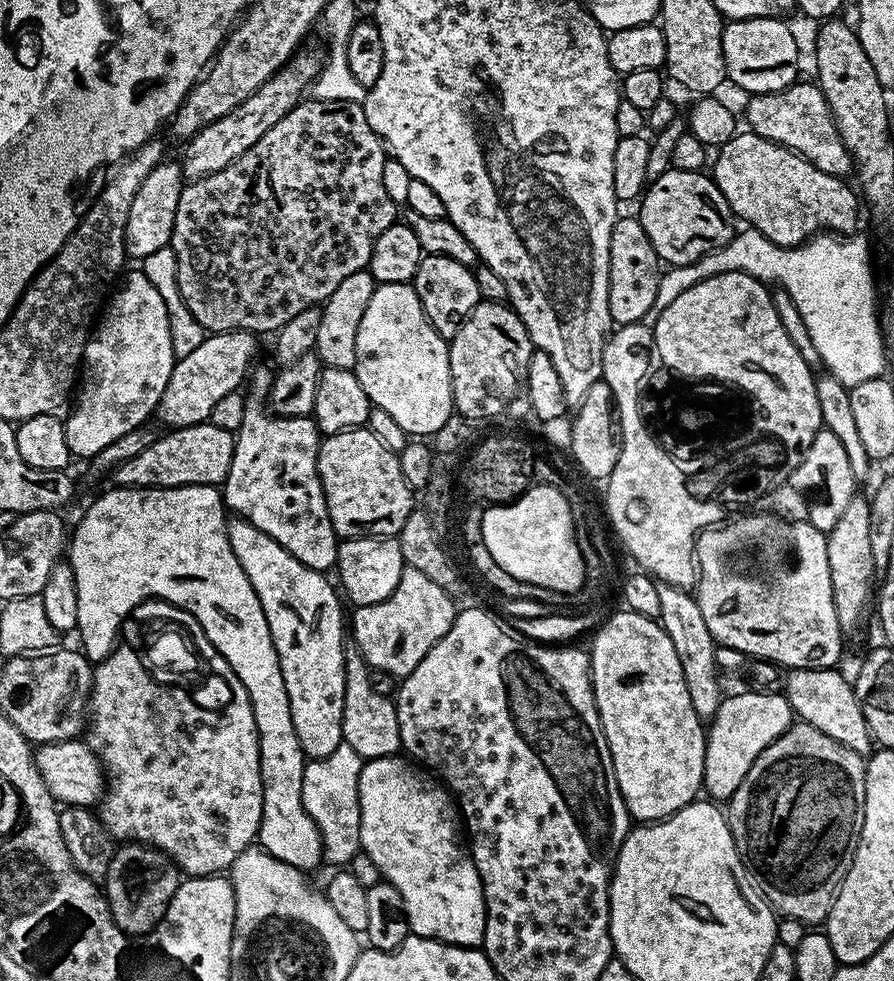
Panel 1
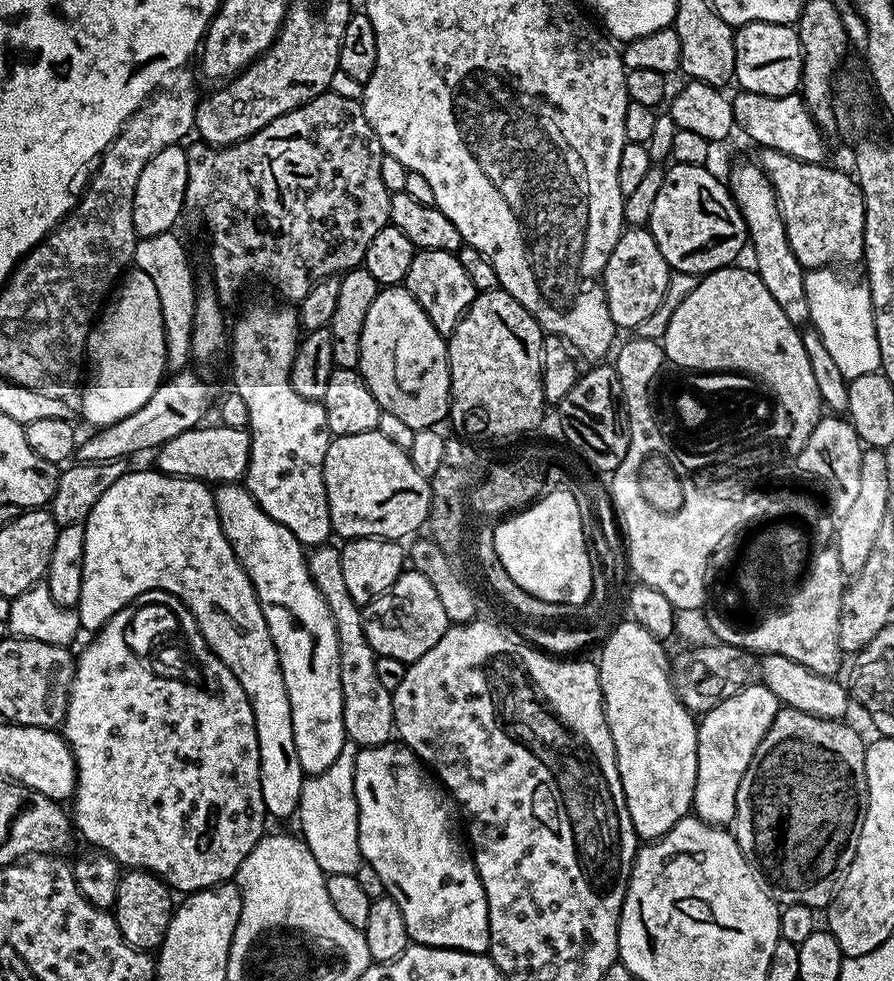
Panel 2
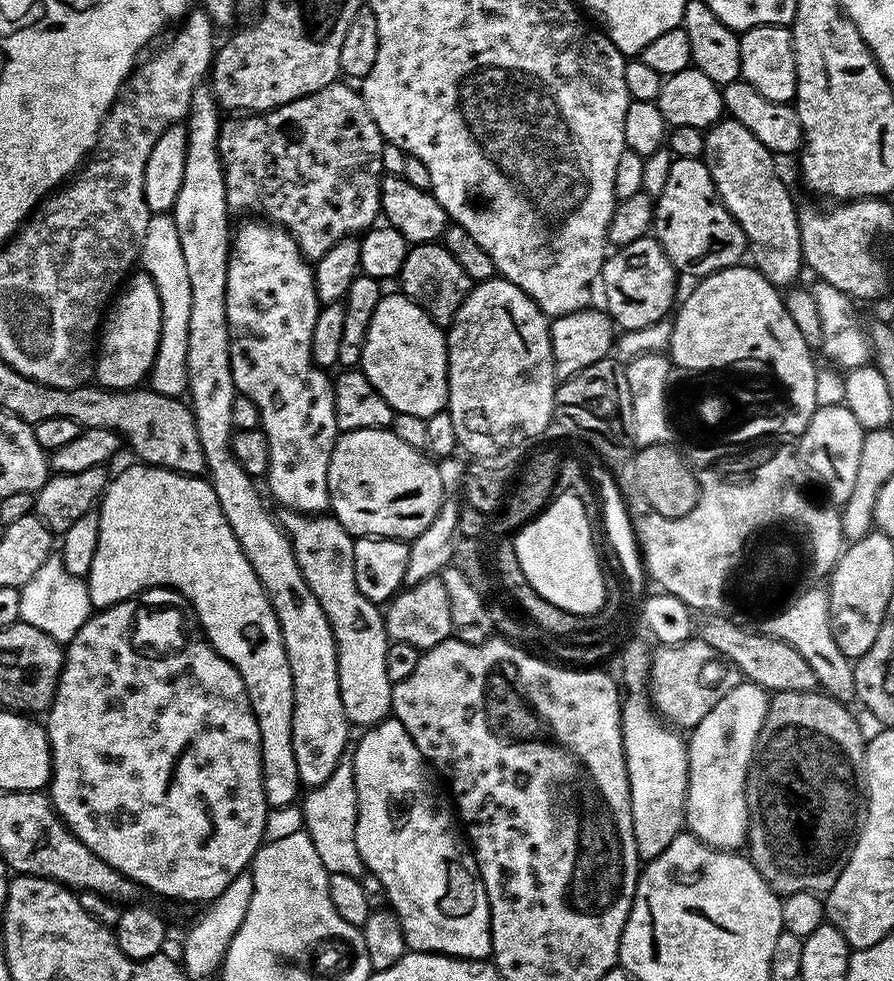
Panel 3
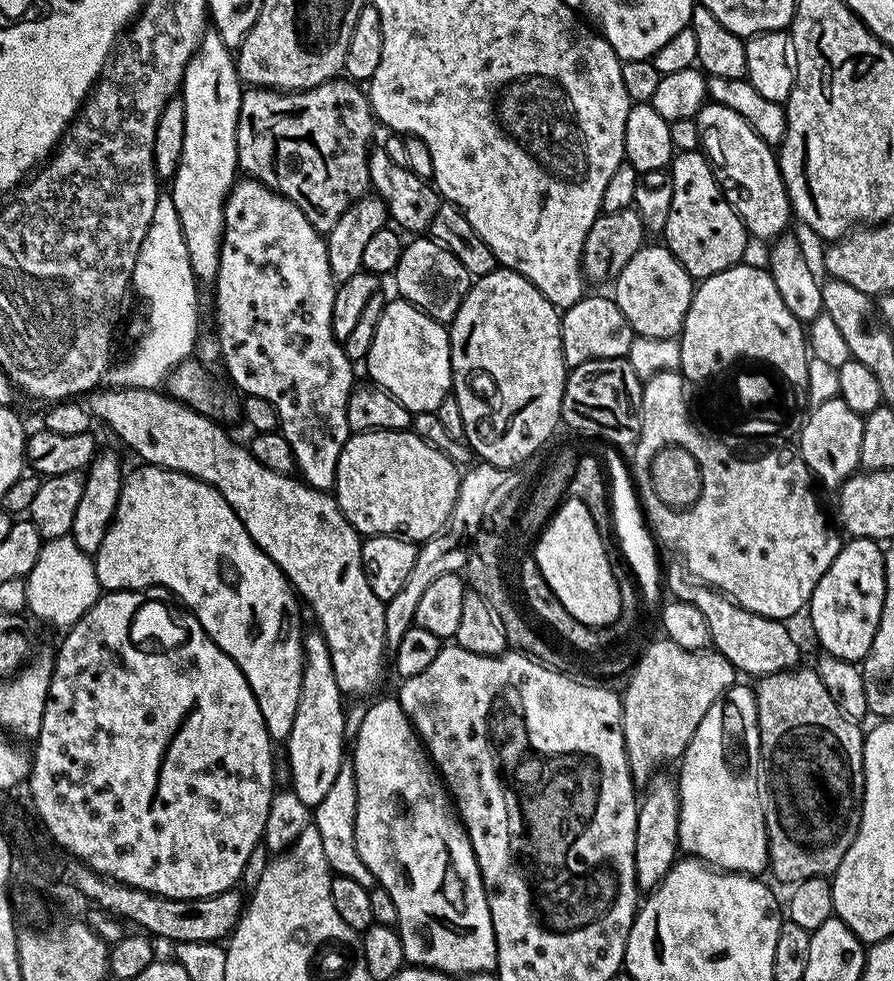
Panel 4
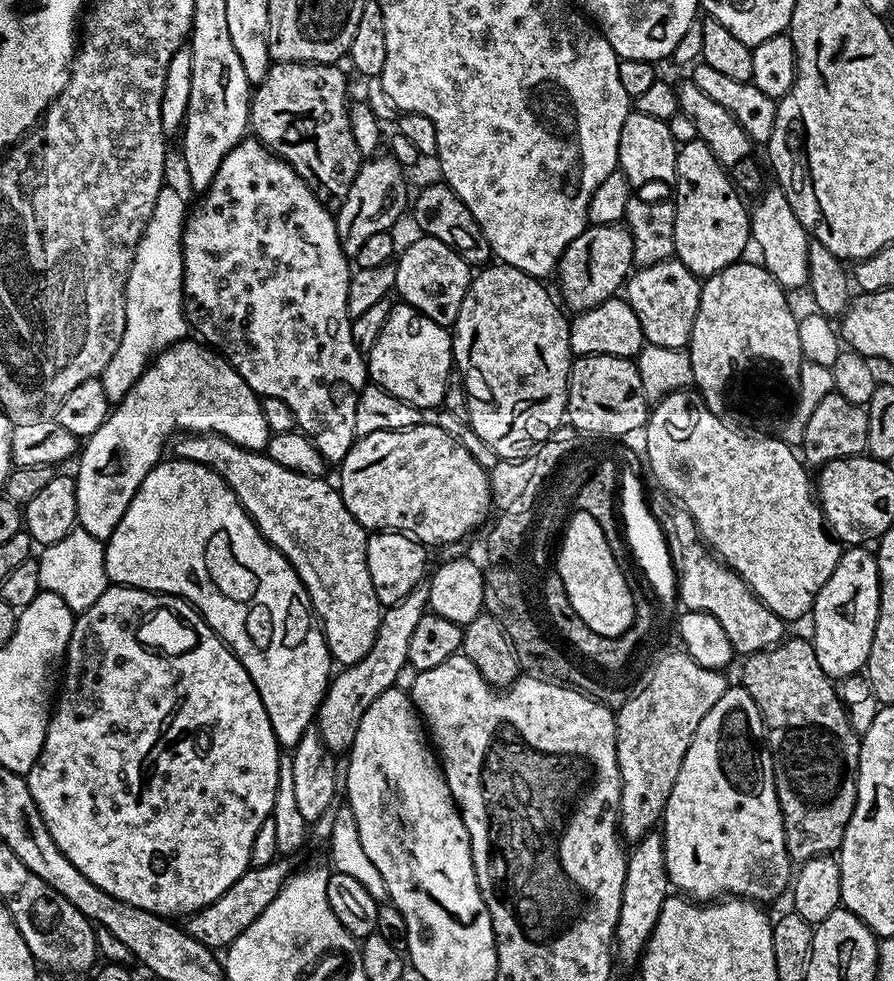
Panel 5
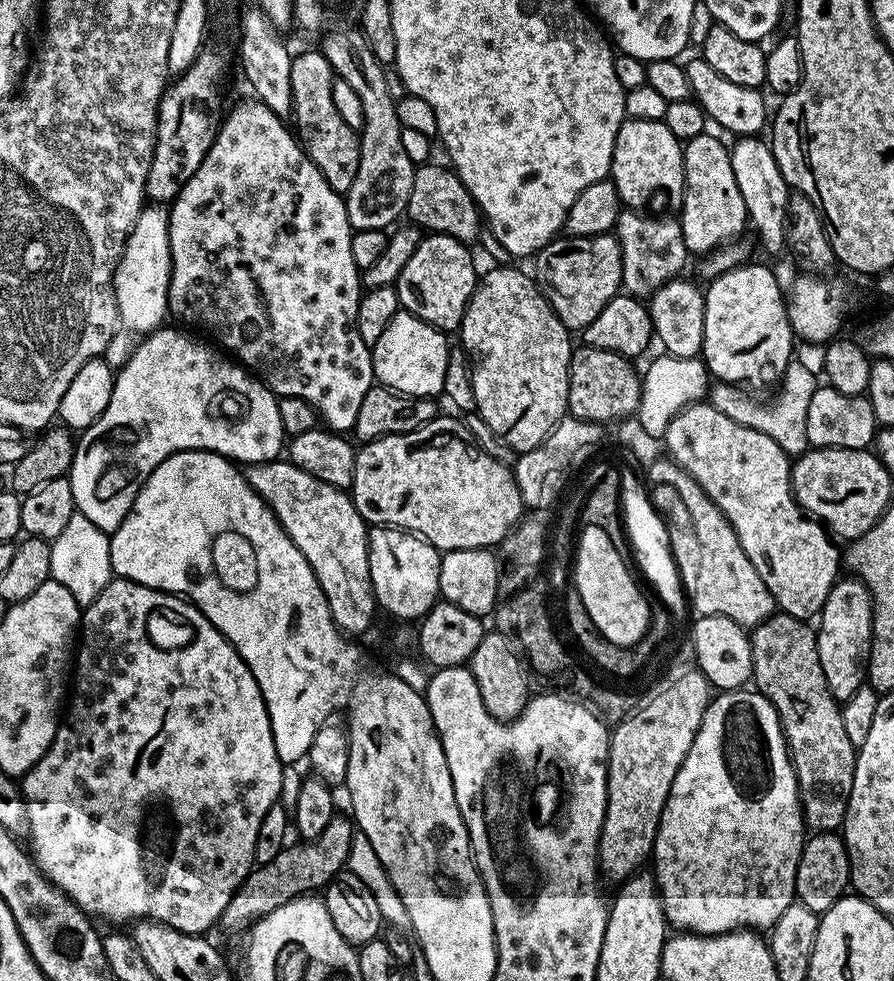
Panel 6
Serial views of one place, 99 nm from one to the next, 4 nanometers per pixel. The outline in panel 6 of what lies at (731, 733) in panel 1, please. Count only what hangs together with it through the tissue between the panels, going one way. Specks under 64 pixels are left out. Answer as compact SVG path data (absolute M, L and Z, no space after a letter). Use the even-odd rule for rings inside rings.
M755 690L721 691L709 703L706 714L702 718L702 726L674 778L674 786L670 786L668 801L662 810L660 825L656 831L656 844L652 847L651 859L654 864L656 860L654 879L660 893L660 902L664 906L665 921L671 927L672 924L676 927L673 929L680 932L695 932L697 936L717 936L723 932L737 930L771 930L774 922L782 918L786 906L790 906L796 900L796 875L805 839L806 825L804 810L800 802L800 787L796 785L796 771L792 768L792 757L788 751L788 742L784 738L784 727L780 725L779 714L761 692Z

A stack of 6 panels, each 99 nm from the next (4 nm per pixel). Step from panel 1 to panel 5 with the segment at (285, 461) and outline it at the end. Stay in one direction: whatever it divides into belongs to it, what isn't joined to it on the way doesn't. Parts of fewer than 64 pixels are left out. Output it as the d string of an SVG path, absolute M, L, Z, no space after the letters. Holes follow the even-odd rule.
M245 138L232 147L230 154L222 158L222 166L218 166L218 174L214 174L210 187L203 189L202 196L204 201L201 202L200 208L191 209L181 238L184 252L184 315L189 325L203 343L215 348L225 360L231 362L234 370L242 374L246 386L250 386L250 390L254 390L257 396L282 398L282 402L286 402L286 406L294 410L296 428L310 437L325 462L339 466L358 439L354 430L354 410L370 377L365 353L360 352L358 346L354 346L352 337L354 318L348 312L346 294L350 294L353 269L350 267L350 258L338 242L335 215L324 209L327 208L325 201L316 196L308 183L285 160L281 160L255 138Z

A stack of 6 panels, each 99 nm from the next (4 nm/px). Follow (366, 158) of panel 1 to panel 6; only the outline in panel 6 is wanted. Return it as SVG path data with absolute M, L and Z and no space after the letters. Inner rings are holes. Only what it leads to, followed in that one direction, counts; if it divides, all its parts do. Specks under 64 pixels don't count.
M319 51L293 55L290 66L290 90L292 91L291 115L296 115L299 143L304 153L312 159L314 166L330 182L330 186L346 194L354 186L354 174L358 174L360 161L360 137L357 129L342 122L338 110L334 110L334 98L330 98L330 86L334 73L328 59ZM300 131L300 132L299 132Z

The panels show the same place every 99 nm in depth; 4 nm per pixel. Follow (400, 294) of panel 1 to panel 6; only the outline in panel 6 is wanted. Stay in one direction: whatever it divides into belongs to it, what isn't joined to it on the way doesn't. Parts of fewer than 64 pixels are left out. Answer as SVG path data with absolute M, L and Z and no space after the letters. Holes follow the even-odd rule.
M403 310L396 312L394 318L390 318L390 326L386 326L382 338L371 345L375 383L391 388L402 396L439 397L444 391L450 351L448 340L445 333L432 324L427 324L422 318Z

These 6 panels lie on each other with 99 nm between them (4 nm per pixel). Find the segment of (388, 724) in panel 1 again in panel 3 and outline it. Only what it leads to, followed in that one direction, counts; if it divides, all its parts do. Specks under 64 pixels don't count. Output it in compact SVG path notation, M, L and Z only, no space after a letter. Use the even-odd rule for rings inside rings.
M285 511L282 516L282 527L288 534L292 544L294 558L298 562L298 570L302 570L302 578L306 578L306 586L318 598L322 610L332 627L336 643L336 665L338 666L338 686L342 698L342 710L346 714L349 725L356 724L361 730L373 728L376 724L389 719L392 711L392 683L386 678L386 650L390 643L388 631L384 629L384 612L381 605L358 590L358 582L354 578L354 546L356 540L336 521L331 514L305 514L303 512Z

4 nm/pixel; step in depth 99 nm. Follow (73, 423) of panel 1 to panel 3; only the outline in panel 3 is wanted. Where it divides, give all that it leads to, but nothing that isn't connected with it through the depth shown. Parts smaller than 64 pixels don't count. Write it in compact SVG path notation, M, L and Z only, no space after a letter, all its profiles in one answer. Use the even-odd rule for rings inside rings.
M147 272L131 273L119 296L103 321L93 363L97 385L113 391L137 387L149 375L161 332L161 299Z

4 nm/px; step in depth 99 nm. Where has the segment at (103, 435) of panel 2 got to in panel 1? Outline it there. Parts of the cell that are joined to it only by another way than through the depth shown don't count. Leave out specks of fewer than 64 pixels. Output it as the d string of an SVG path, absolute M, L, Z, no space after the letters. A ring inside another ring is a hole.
M213 332L205 335L202 346L186 354L186 358L176 360L170 382L166 382L166 390L162 390L160 404L155 410L155 415L160 416L161 422L165 424L163 427L171 430L210 421L210 410L214 410L214 405L225 394L237 391L249 379L252 359L256 356L256 340L258 336L255 332Z

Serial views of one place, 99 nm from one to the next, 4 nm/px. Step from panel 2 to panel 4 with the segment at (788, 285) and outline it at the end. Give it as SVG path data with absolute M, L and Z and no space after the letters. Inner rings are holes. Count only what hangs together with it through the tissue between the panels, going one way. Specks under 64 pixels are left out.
M706 102L698 110L694 119L698 126L699 151L703 152L704 157L707 158L708 165L712 167L712 172L716 175L726 202L730 202L730 206L744 223L744 229L749 237L756 239L757 236L760 240L772 242L785 235L789 231L788 219L791 221L794 213L792 203L788 201L788 191L780 173L780 161L773 145L762 142L762 138L758 138L754 130L750 130L746 118L742 118L742 114L734 114L730 106Z

